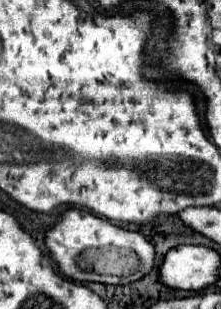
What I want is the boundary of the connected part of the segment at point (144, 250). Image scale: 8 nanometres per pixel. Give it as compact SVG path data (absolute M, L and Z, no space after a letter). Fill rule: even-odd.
M67 209L45 233L45 247L59 271L71 281L97 281L109 285L125 285L141 279L153 269L153 245L137 231L127 231L111 225L83 209ZM103 247L103 249L99 249Z

